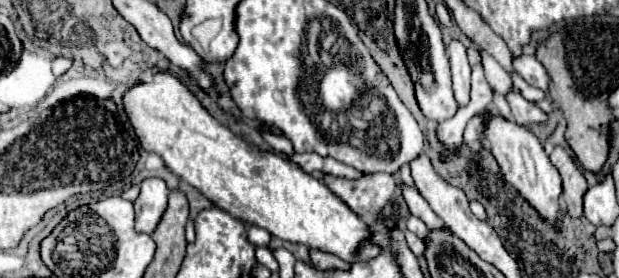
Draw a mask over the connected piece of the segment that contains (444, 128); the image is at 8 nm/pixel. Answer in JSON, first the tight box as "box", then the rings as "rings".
{"box":[436,103,476,159],"rings":[[[470,103],[468,107],[464,107],[464,109],[460,109],[450,121],[442,121],[438,127],[436,127],[436,135],[438,135],[438,141],[440,143],[444,143],[444,149],[446,149],[446,155],[442,157],[442,159],[446,159],[446,157],[450,157],[452,153],[456,155],[458,151],[460,151],[460,145],[462,145],[462,133],[464,133],[464,127],[466,127],[466,123],[468,123],[468,119],[476,113],[476,105],[474,103]]]}

